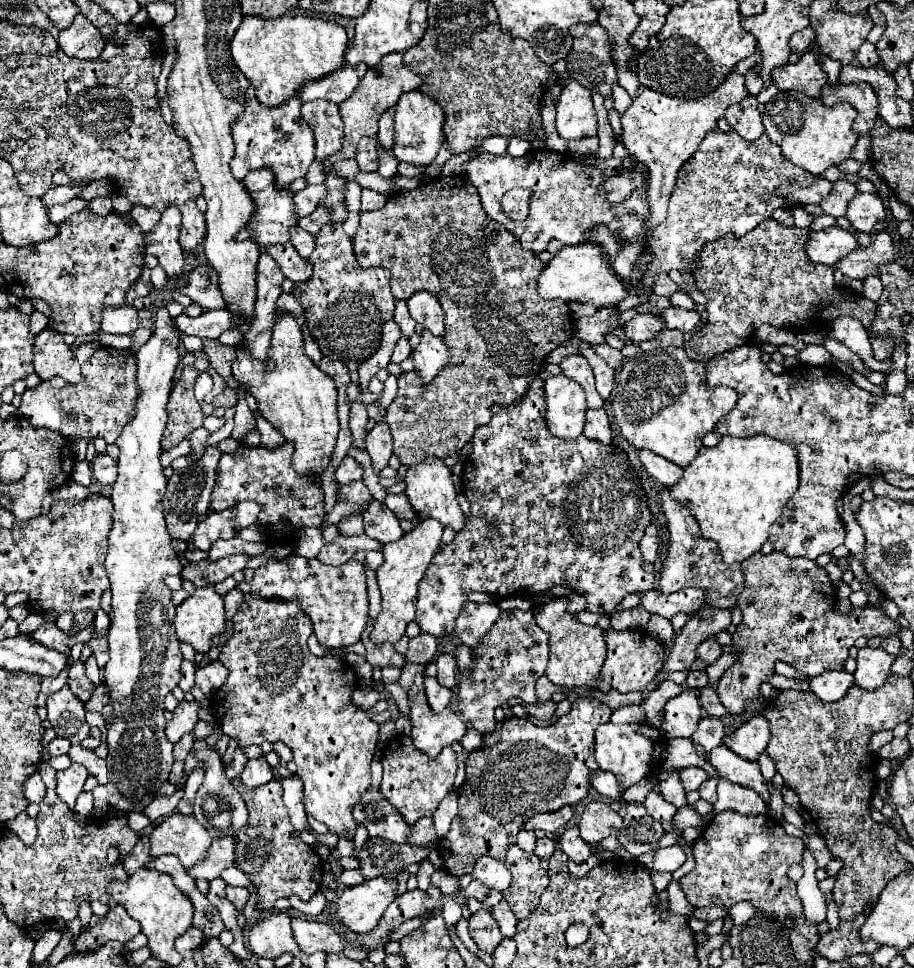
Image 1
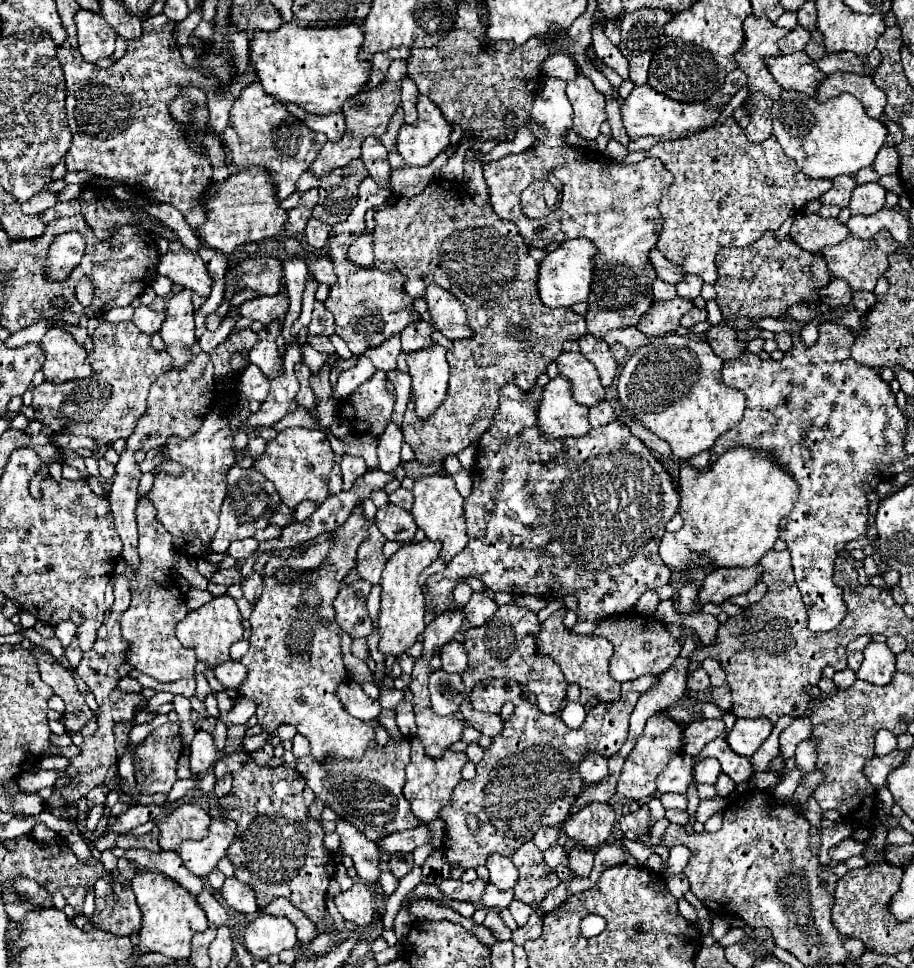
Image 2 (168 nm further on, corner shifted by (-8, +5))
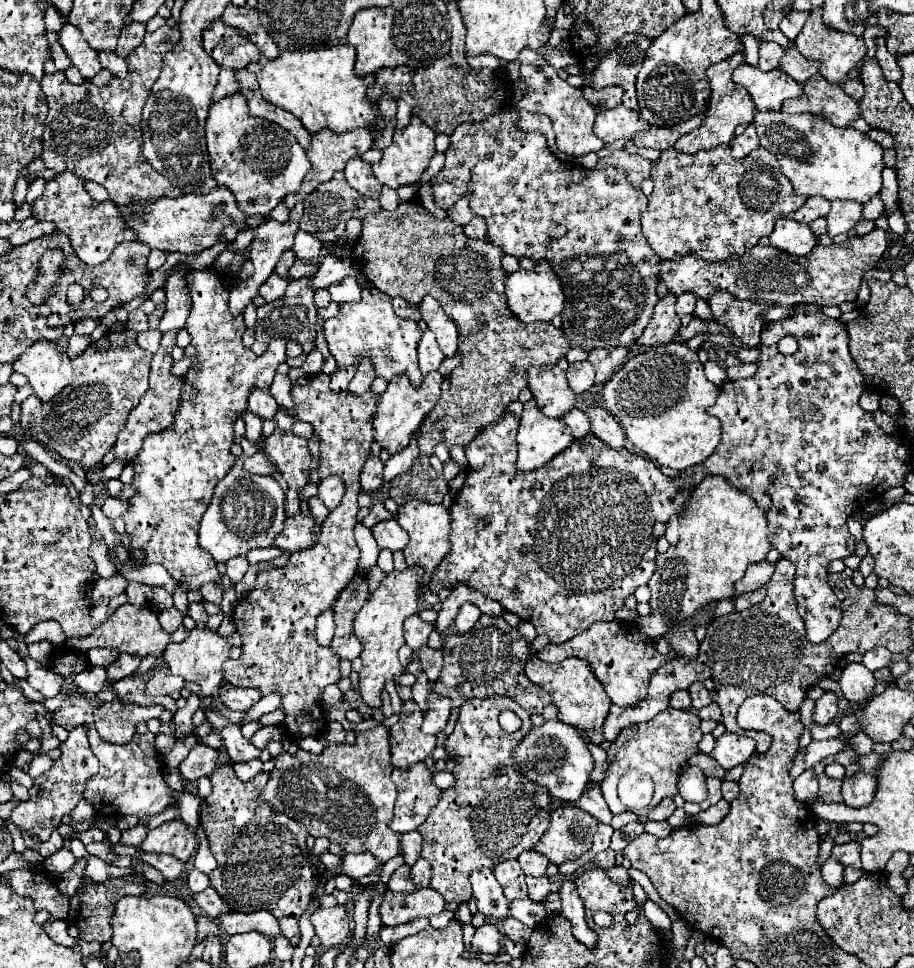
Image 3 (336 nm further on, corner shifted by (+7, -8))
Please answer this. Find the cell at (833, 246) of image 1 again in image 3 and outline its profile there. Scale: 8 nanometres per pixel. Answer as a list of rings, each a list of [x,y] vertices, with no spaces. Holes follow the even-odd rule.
[[[791,217],[785,219],[777,219],[775,221],[775,229],[769,235],[771,245],[787,251],[791,255],[809,255],[813,251],[813,247],[817,245],[817,239],[813,235],[813,231],[809,229],[809,225],[797,223]]]

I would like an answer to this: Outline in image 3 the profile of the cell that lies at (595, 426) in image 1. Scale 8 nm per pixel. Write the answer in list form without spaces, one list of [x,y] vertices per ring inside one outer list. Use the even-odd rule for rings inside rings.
[[[571,409],[563,417],[563,421],[569,425],[569,429],[571,429],[571,433],[573,433],[575,439],[583,439],[591,431],[591,421],[589,421],[587,413],[583,413],[579,409]]]

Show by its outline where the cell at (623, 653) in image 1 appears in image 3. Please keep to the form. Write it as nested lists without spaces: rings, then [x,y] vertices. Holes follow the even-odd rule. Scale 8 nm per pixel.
[[[609,621],[609,623],[593,623],[589,629],[573,637],[571,641],[565,641],[561,645],[547,645],[537,653],[547,663],[561,663],[567,657],[579,657],[589,661],[593,673],[601,681],[605,693],[609,699],[619,707],[629,707],[641,701],[645,697],[645,689],[649,685],[651,673],[667,661],[665,655],[661,655],[649,637],[639,633],[635,623],[629,621]]]

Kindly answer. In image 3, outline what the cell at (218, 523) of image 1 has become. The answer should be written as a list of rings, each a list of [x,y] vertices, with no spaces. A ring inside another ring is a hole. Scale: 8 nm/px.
[[[241,459],[237,465],[217,483],[213,501],[209,503],[203,519],[201,519],[201,529],[199,529],[199,547],[207,551],[213,561],[221,563],[227,561],[229,557],[245,555],[249,549],[255,547],[273,547],[273,537],[281,531],[281,525],[285,521],[285,507],[283,507],[283,489],[273,477],[263,477],[263,475],[251,475],[253,477],[253,493],[247,495],[247,499],[241,499],[241,485],[231,483],[233,479],[237,481],[239,475],[249,475],[241,467]]]

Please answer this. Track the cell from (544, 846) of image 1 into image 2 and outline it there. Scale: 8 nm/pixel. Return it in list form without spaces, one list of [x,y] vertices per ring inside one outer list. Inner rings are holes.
[[[554,844],[552,848],[548,848],[546,852],[544,852],[544,862],[550,866],[550,868],[556,868],[556,866],[564,866],[566,862],[568,862],[568,856],[566,856],[566,850],[562,848],[562,846],[558,846],[558,844]]]

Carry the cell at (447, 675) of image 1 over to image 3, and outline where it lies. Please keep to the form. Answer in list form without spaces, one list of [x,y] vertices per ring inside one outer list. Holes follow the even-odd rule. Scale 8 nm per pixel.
[[[427,645],[419,651],[419,659],[421,659],[421,667],[429,679],[429,683],[435,683],[439,673],[441,673],[441,667],[443,667],[443,653],[437,649],[429,649]]]

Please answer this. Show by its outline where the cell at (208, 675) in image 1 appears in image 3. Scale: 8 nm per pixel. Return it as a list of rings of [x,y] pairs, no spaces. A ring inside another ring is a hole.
[[[221,685],[219,699],[231,709],[245,711],[261,699],[261,693],[257,693],[255,689],[243,689],[243,687],[235,687],[235,685]]]

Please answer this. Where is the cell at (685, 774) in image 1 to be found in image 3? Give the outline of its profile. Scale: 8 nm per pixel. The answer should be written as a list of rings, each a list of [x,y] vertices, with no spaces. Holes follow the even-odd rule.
[[[689,767],[681,777],[679,777],[679,795],[685,801],[701,803],[707,799],[707,787],[705,787],[705,775],[697,767]]]

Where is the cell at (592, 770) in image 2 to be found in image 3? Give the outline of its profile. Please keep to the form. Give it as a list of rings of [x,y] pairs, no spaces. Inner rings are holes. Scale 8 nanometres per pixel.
[[[545,721],[541,727],[533,727],[513,753],[513,759],[517,771],[525,771],[531,781],[545,785],[553,797],[563,801],[577,801],[583,795],[593,771],[593,757],[585,739],[571,725],[561,721]]]

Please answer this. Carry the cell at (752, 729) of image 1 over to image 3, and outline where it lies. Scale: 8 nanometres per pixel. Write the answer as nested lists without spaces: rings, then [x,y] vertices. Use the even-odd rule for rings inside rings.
[[[723,733],[717,739],[715,749],[711,751],[713,759],[723,769],[733,769],[735,765],[749,761],[753,753],[755,753],[755,741],[745,735],[735,735],[735,733]]]

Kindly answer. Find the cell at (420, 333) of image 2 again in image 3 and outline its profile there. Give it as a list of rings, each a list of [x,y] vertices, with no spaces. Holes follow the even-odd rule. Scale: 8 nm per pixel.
[[[431,331],[423,333],[423,337],[421,337],[419,345],[417,345],[417,357],[419,357],[419,369],[421,369],[423,375],[437,369],[439,363],[443,361],[445,355],[441,353],[441,349],[439,349],[439,345],[437,345]]]

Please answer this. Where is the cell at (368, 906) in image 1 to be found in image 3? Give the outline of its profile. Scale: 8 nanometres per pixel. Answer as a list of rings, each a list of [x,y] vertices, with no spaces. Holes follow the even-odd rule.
[[[335,905],[331,909],[315,909],[311,915],[311,923],[315,925],[315,933],[321,939],[323,947],[339,947],[349,935],[349,915],[343,905]]]

